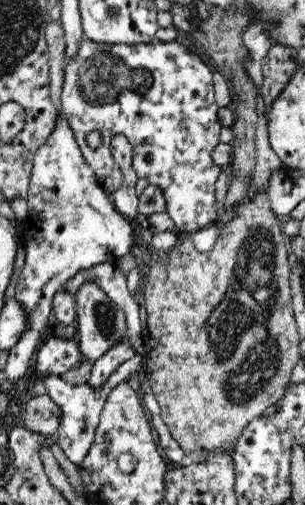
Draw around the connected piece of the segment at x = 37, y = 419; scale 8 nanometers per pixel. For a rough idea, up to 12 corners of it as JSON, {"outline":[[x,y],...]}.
{"outline":[[48,394],[25,404],[24,428],[57,431],[60,408]]}

